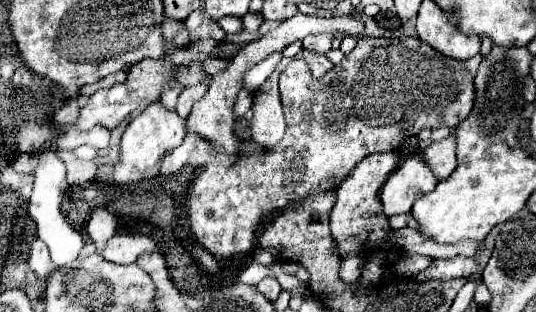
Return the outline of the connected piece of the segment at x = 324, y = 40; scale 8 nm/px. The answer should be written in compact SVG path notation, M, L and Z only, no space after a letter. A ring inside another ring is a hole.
M317 35L317 37L307 37L303 43L303 49L311 49L311 51L326 53L331 49L331 39L333 35Z

